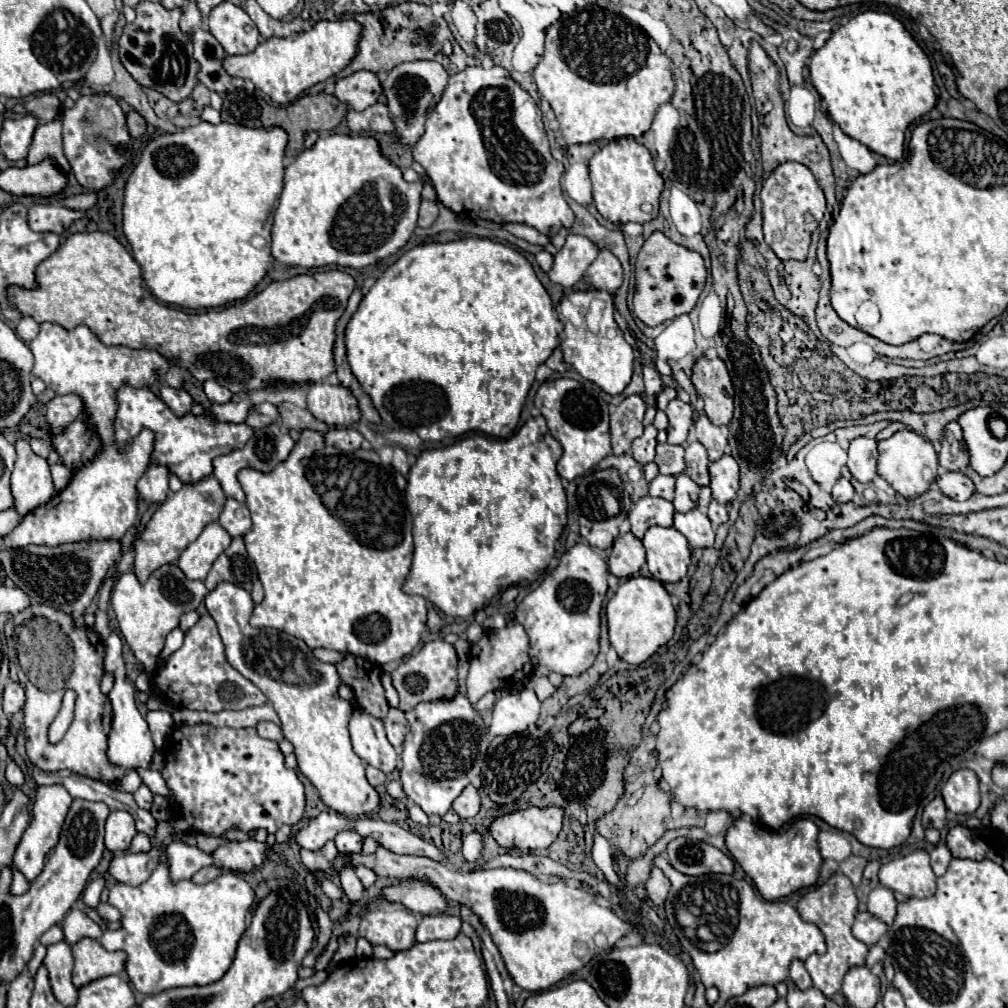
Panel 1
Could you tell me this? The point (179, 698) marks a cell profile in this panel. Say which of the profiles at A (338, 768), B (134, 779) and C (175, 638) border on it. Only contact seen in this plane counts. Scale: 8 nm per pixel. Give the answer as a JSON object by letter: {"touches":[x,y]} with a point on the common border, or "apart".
{"A":{"touches":[231,665]},"B":"apart","C":{"touches":[175,651]}}

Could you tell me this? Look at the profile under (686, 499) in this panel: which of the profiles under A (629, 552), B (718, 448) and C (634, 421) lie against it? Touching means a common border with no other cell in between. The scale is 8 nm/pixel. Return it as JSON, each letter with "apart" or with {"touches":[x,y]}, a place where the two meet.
{"A":"apart","B":"apart","C":"apart"}

